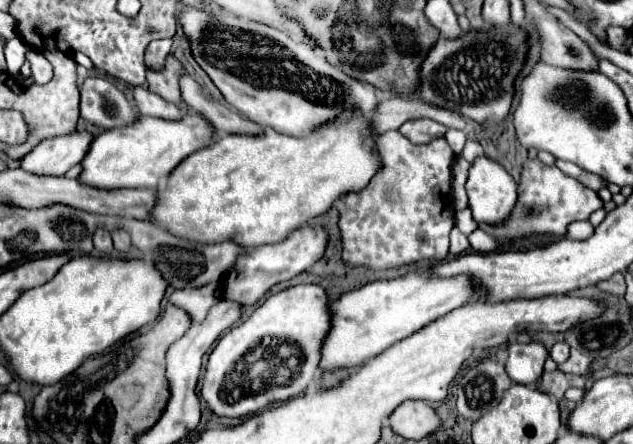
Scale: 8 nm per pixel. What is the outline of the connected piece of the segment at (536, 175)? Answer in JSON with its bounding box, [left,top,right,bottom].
[480,159,602,247]

